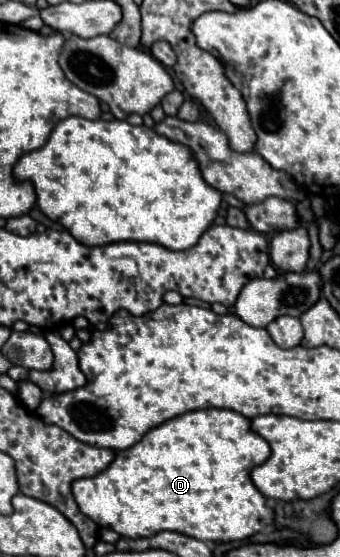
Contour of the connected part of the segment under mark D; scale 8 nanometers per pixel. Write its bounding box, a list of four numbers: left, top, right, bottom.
[72,409,274,541]

